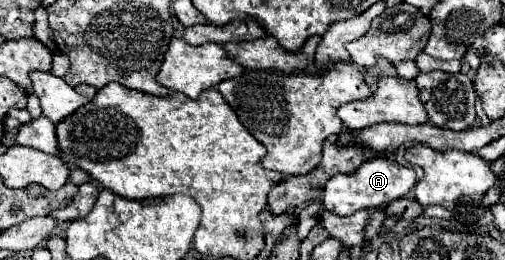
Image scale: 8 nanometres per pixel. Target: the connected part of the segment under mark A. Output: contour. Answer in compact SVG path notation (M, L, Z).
M376 156L370 160L364 160L360 168L352 174L338 174L330 178L324 186L324 208L330 212L336 212L340 216L352 214L362 208L376 208L380 204L388 204L392 200L398 200L406 196L416 184L416 174L412 168L406 168L394 160L388 160L384 156Z

